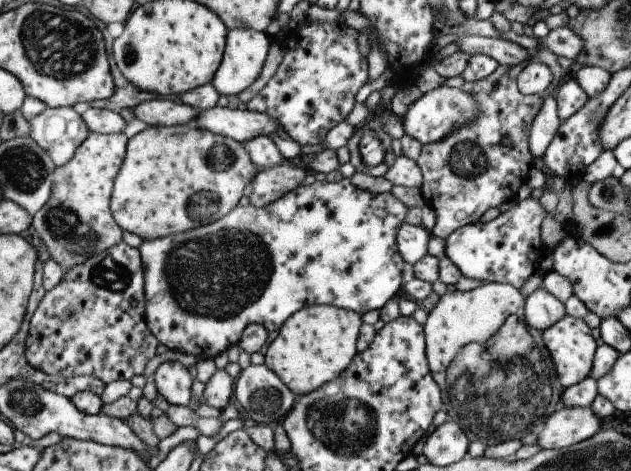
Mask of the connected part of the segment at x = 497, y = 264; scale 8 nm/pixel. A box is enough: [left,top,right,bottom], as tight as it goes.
[444,197,547,289]

